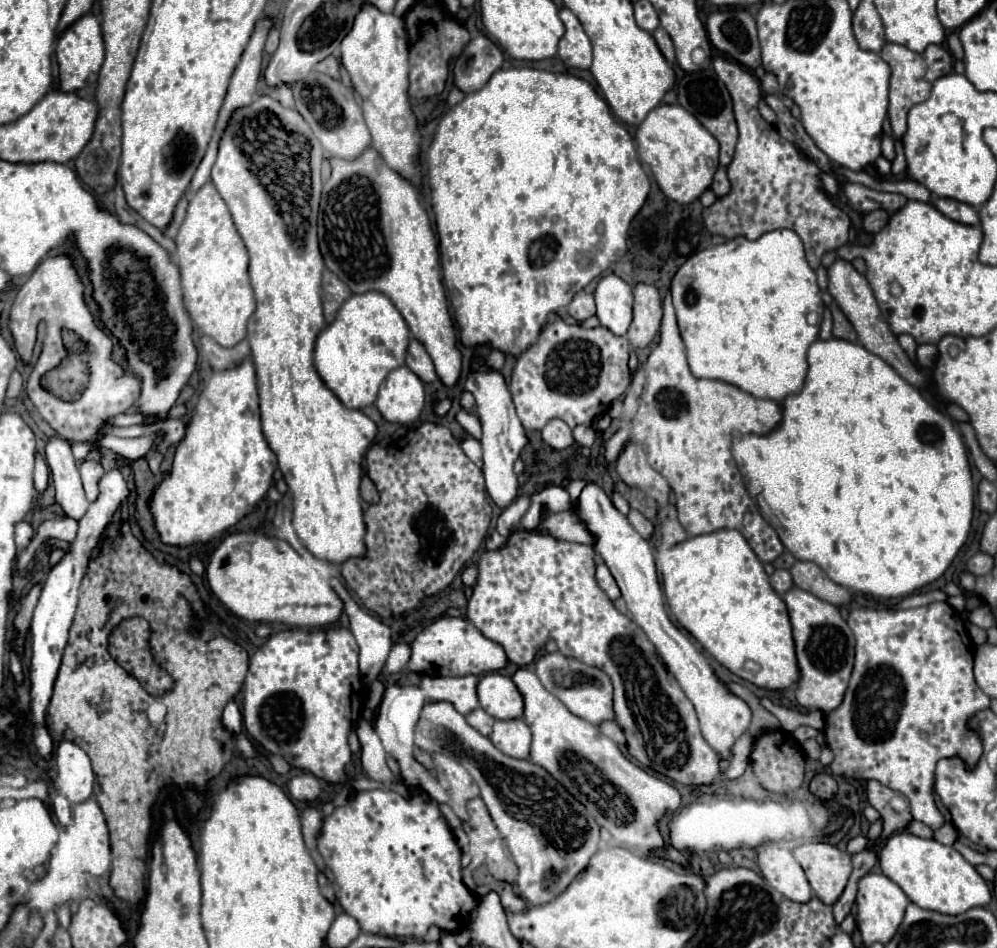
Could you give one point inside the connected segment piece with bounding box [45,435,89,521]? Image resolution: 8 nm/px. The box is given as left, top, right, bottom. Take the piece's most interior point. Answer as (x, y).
(70, 496)

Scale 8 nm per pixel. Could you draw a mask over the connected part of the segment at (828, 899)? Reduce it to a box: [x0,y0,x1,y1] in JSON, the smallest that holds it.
[793,843,851,905]

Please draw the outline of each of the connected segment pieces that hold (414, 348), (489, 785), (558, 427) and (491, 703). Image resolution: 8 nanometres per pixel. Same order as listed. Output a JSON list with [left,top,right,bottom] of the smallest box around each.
[[405,339,437,383],[415,701,599,905],[541,419,573,449],[477,673,523,719]]

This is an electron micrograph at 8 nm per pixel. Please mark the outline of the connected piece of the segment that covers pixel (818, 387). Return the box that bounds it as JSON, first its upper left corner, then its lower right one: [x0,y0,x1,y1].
[733,339,975,599]

